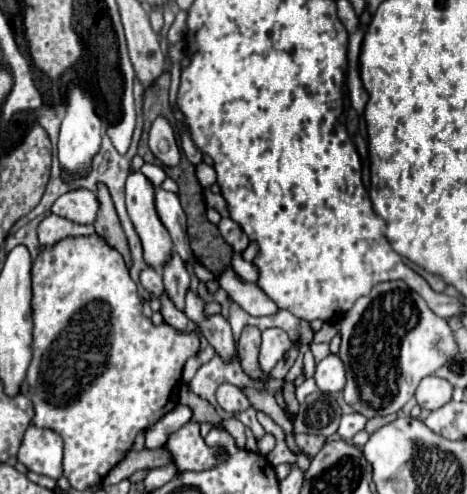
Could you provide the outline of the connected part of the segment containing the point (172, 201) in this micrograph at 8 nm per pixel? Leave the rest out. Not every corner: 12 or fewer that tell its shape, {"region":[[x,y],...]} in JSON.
{"region":[[156,189],[156,211],[184,263],[196,265],[178,195]]}

